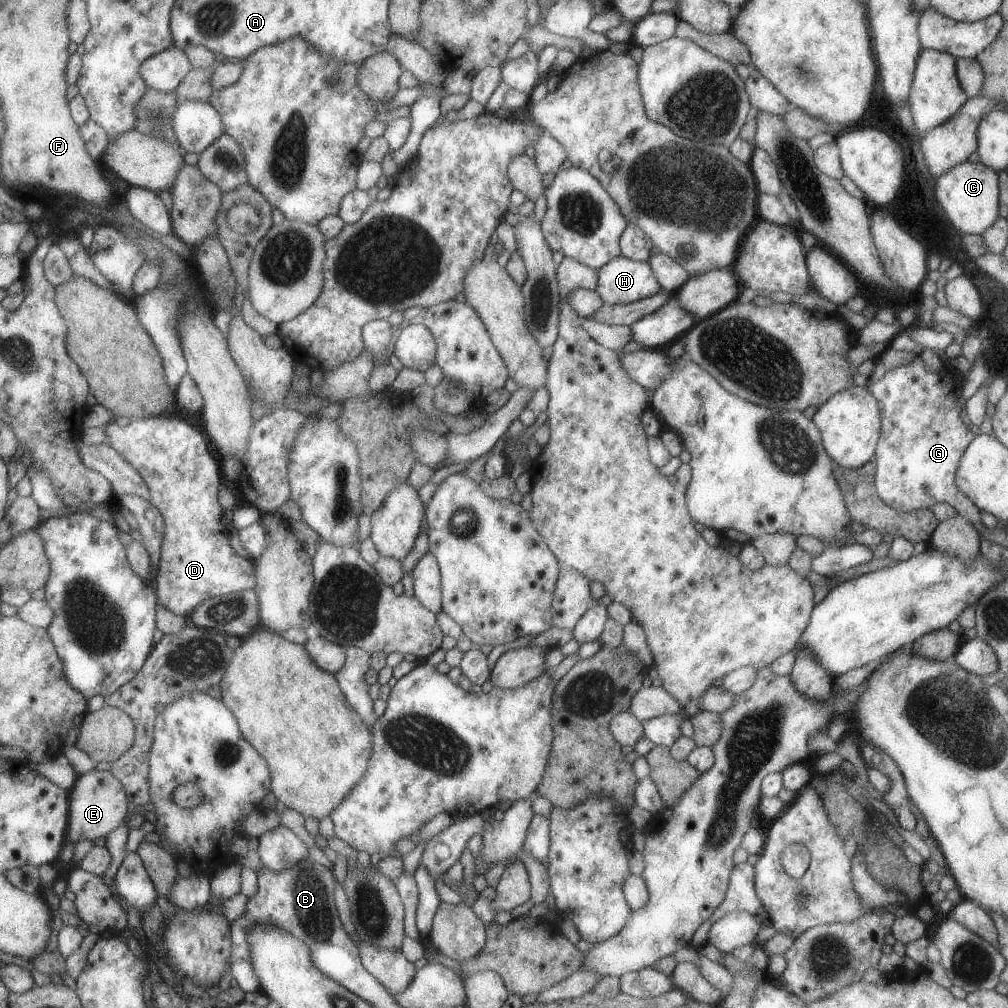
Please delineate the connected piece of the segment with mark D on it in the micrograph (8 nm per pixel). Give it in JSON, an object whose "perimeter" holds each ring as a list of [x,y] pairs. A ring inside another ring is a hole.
{"perimeter":[[[155,415],[148,416],[142,419],[132,419],[130,420],[131,424],[127,426],[119,426],[112,419],[106,425],[103,425],[103,432],[107,436],[107,444],[111,445],[117,454],[127,462],[131,464],[131,468],[135,472],[139,473],[139,476],[143,479],[143,482],[149,488],[149,502],[159,510],[160,514],[163,516],[163,524],[165,524],[165,532],[163,532],[163,540],[161,541],[160,546],[160,558],[156,566],[156,576],[154,579],[155,582],[155,593],[156,593],[156,602],[159,602],[163,608],[167,608],[169,612],[173,614],[181,615],[182,617],[190,615],[192,610],[204,600],[211,598],[213,596],[226,595],[232,592],[242,591],[245,589],[253,589],[255,586],[255,573],[254,573],[254,563],[247,556],[242,558],[237,555],[231,546],[229,545],[229,526],[223,522],[221,518],[221,506],[217,501],[217,491],[225,484],[225,480],[221,477],[221,461],[219,458],[214,456],[213,450],[211,449],[211,444],[209,443],[208,437],[205,435],[205,432],[201,434],[195,426],[191,426],[189,422],[181,420],[181,418],[165,418],[165,416]]]}

